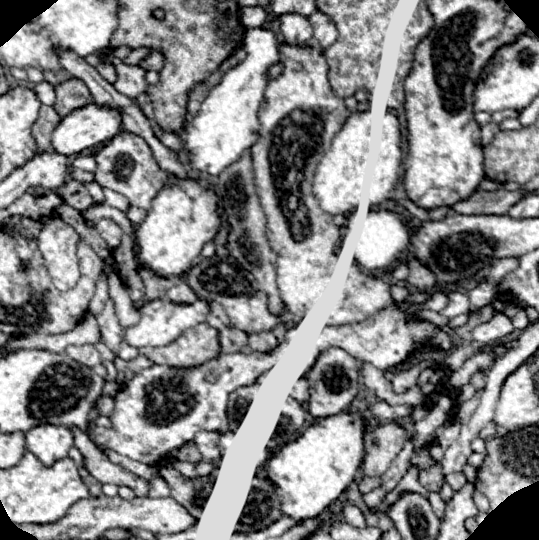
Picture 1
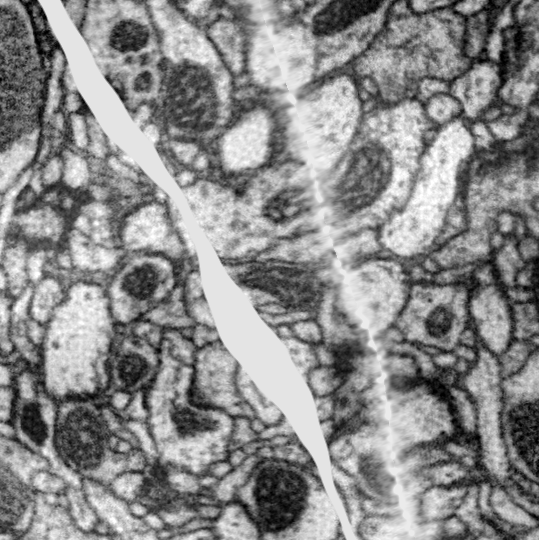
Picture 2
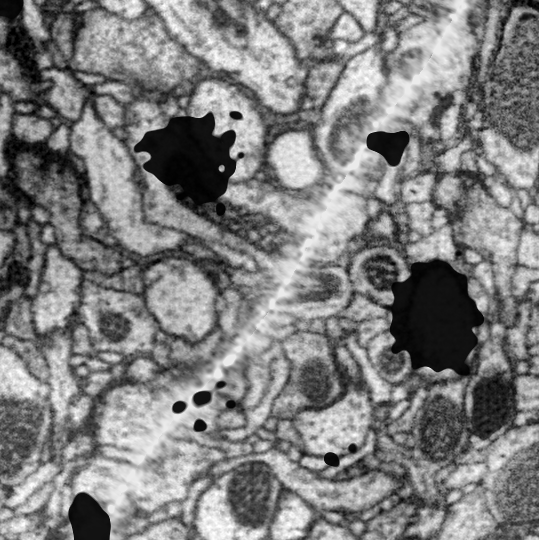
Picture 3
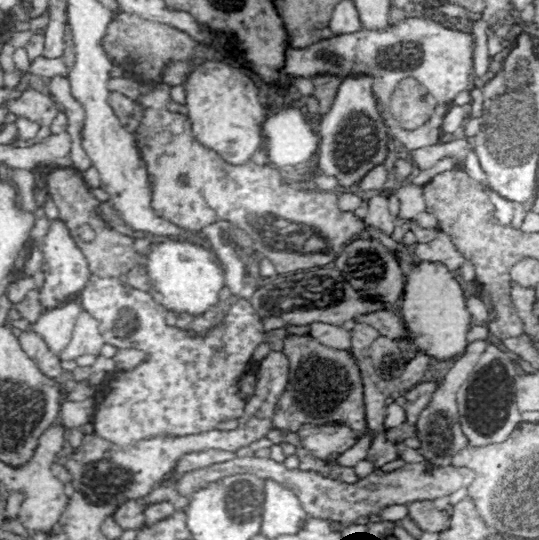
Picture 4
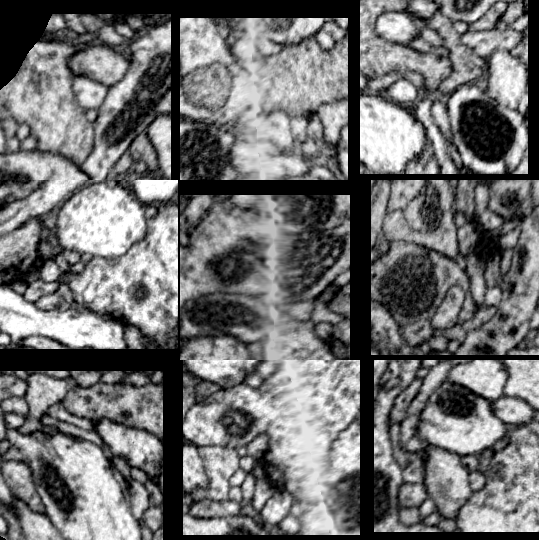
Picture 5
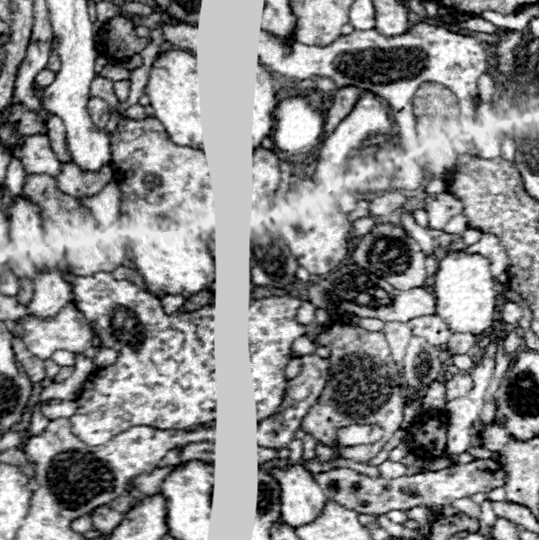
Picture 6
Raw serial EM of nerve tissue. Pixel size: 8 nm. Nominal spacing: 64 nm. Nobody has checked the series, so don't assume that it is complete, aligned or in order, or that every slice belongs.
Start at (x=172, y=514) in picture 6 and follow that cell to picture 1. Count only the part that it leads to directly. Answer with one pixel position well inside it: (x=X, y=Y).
(x=28, y=387)

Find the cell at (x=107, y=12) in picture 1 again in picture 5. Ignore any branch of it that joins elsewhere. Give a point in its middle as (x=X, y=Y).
(x=88, y=497)

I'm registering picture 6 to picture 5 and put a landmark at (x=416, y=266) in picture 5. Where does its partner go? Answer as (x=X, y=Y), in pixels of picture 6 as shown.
(x=378, y=379)

